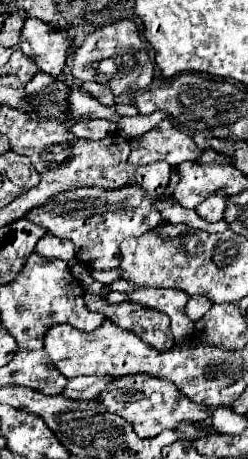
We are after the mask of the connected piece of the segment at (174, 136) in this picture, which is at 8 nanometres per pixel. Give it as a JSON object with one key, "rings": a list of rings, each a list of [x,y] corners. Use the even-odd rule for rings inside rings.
{"rings":[[[164,122],[152,132],[130,140],[130,148],[130,164],[152,164],[158,160],[166,160],[170,166],[178,166],[202,156],[202,150],[196,142],[184,132],[172,128],[170,122]]]}

